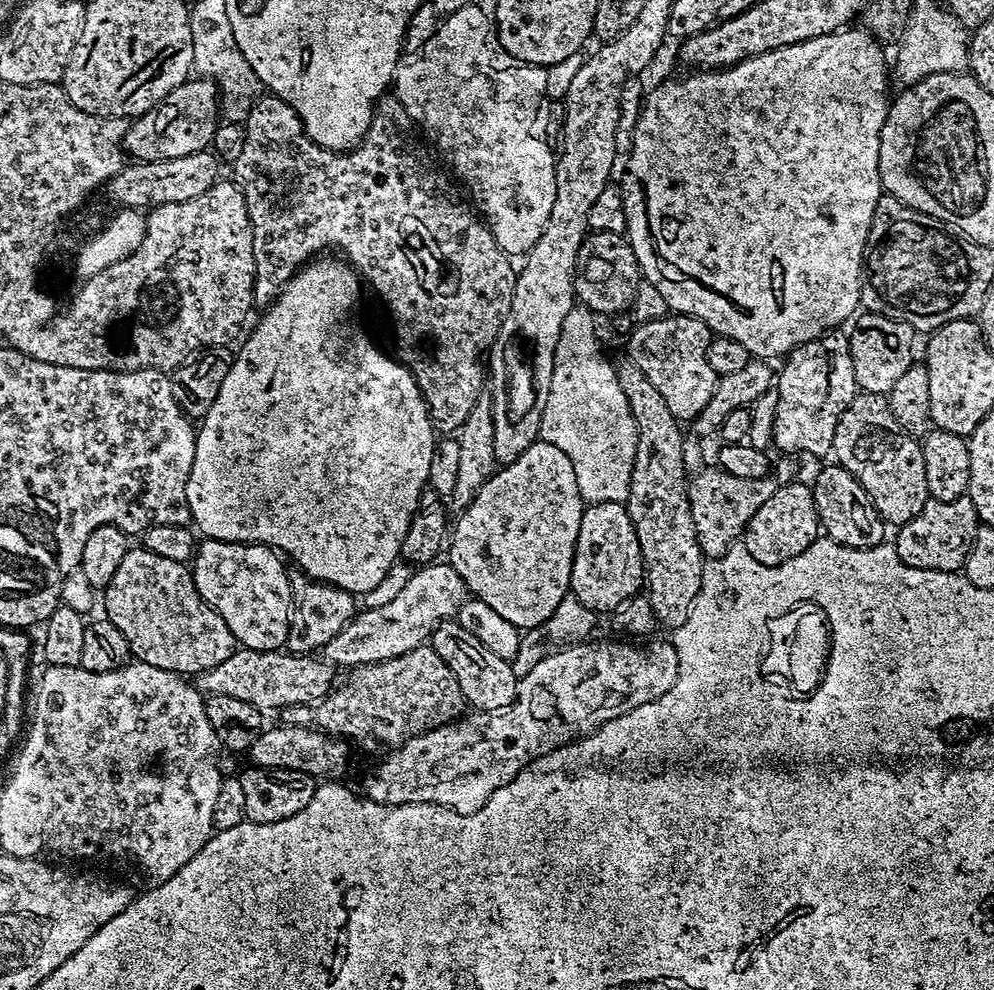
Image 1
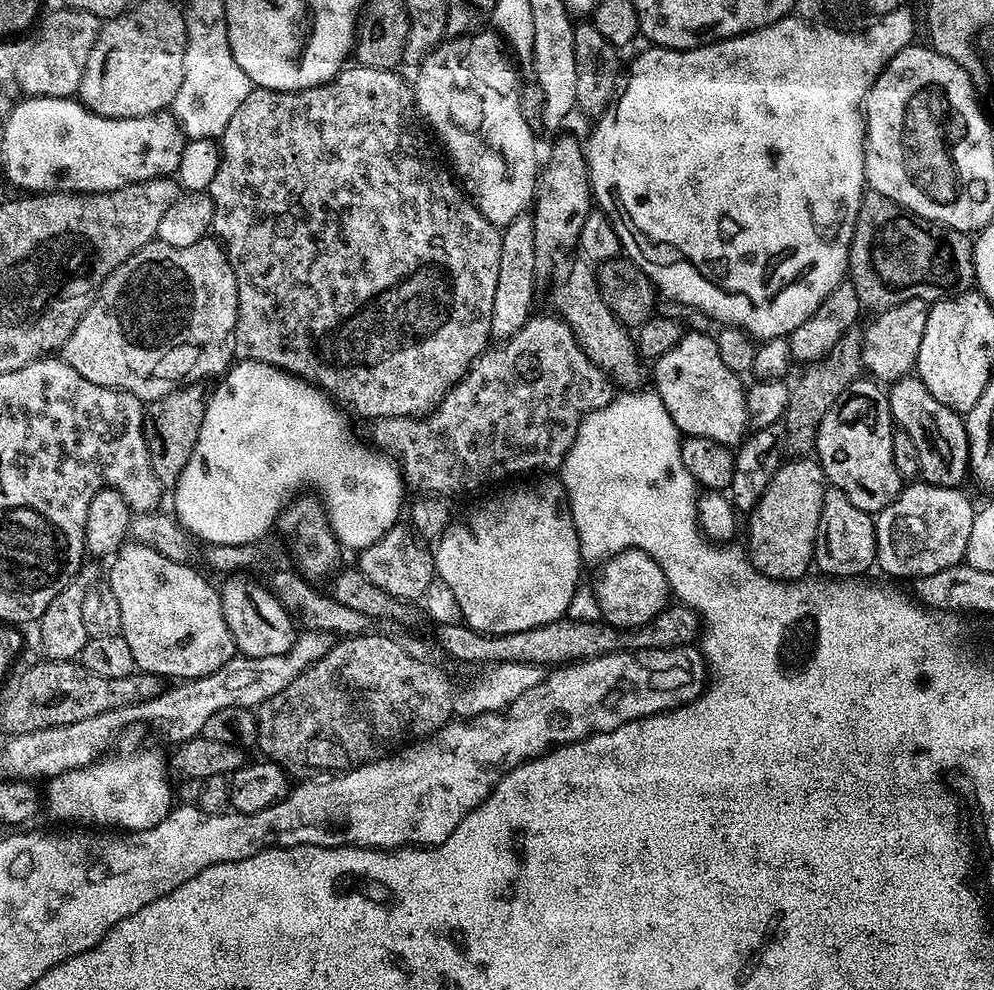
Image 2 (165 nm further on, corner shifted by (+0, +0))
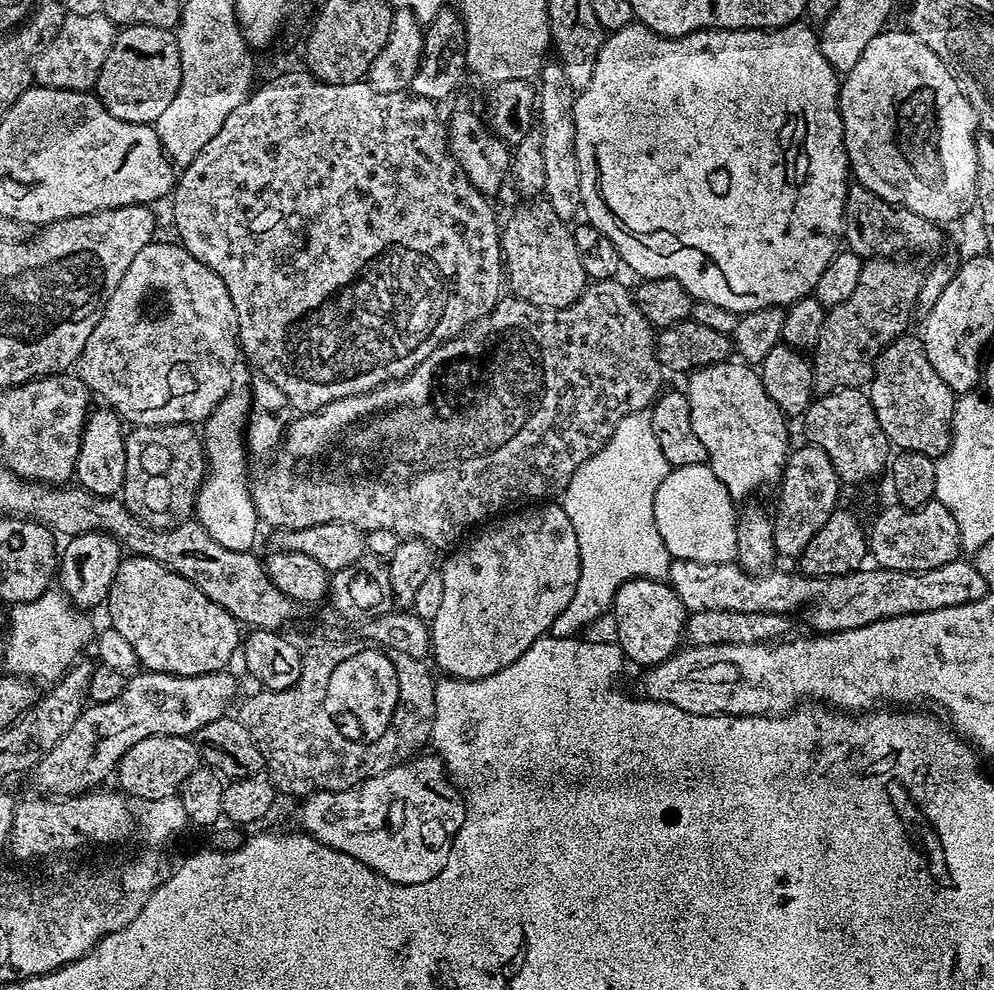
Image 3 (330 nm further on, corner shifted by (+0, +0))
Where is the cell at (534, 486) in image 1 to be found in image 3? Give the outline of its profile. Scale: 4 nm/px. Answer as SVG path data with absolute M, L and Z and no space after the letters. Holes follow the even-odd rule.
M548 502L543 506L532 506L529 508L532 508L529 512L520 512L517 516L509 515L507 517L509 520L506 521L505 524L500 524L497 528L492 528L489 532L482 533L477 540L469 539L467 543L460 546L465 546L465 548L457 547L455 549L457 552L454 553L445 564L443 561L444 598L442 610L438 610L438 614L430 622L430 631L432 633L430 656L431 659L436 659L437 666L444 671L441 673L447 674L449 677L457 680L481 680L490 674L498 674L498 670L510 666L518 657L526 654L528 647L530 647L539 636L545 635L545 633L551 629L552 623L562 614L566 606L571 602L571 599L574 598L580 576L580 536L576 533L574 522L568 516L568 509L561 505L559 508L556 502Z

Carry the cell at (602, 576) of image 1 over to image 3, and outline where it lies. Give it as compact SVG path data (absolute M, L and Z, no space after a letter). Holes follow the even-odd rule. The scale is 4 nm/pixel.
M659 579L628 580L616 594L614 611L618 622L618 643L631 663L633 660L639 666L660 664L675 655L685 639L690 613L671 583Z

